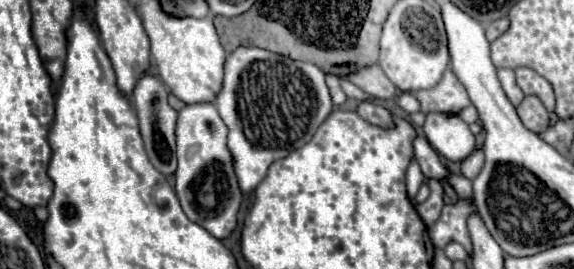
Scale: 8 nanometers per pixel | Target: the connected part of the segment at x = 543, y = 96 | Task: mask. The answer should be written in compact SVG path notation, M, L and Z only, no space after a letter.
M519 67L515 69L517 75L517 85L523 89L525 95L537 95L547 111L555 109L555 97L553 97L553 87L547 79L543 79L539 73L535 73L529 67Z

